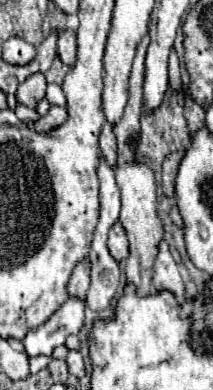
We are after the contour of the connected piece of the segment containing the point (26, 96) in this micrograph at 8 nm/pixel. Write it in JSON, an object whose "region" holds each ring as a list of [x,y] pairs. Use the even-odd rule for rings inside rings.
{"region":[[[36,73],[30,75],[24,83],[20,83],[16,91],[16,99],[26,107],[36,107],[36,103],[44,99],[44,91],[46,91],[46,77],[42,73]]]}

